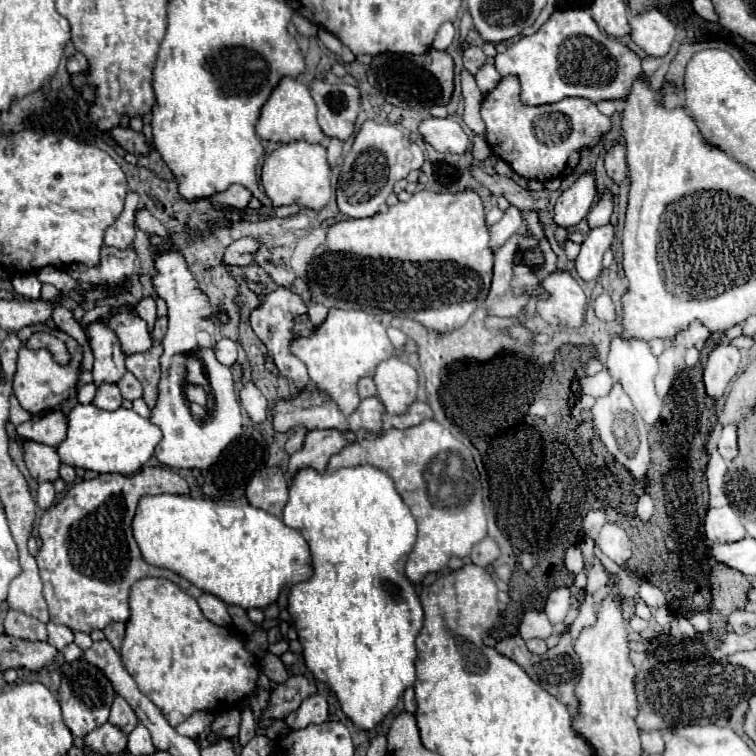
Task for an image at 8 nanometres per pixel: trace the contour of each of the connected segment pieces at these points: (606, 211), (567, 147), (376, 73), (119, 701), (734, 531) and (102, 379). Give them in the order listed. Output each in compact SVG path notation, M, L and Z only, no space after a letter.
M606 192L600 202L590 210L590 214L586 216L588 220L588 226L590 228L598 228L598 226L604 226L610 222L610 216L612 216L612 206L614 206L614 196L610 192Z
M504 76L482 100L482 120L488 128L488 144L492 152L506 160L520 176L540 182L558 178L572 152L594 148L612 128L612 120L598 112L596 104L586 98L564 98L546 106L522 104L520 82L516 76Z
M430 48L426 54L378 54L368 68L368 80L378 88L384 98L400 108L426 110L436 104L446 106L454 92L454 60L448 52Z
M116 696L116 700L112 702L112 708L110 708L110 718L108 718L110 724L116 724L122 732L130 734L132 728L136 728L138 724L138 718L134 714L134 710L130 708L130 704L122 698L122 696Z
M724 506L724 510L716 508L716 510L710 510L706 514L706 522L704 522L706 536L712 542L730 544L730 542L736 542L736 540L746 538L746 530L744 530L742 522L734 514L734 510L728 512L728 508L730 506Z
M92 322L86 328L90 338L90 348L94 352L94 370L92 380L96 386L100 384L118 384L126 374L124 354L120 350L120 342L112 330L108 330L106 322Z

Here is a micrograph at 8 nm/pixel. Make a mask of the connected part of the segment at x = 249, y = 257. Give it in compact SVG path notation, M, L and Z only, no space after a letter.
M248 236L246 238L240 238L240 240L236 240L236 242L230 244L230 248L224 252L224 260L222 262L226 266L228 264L248 266L254 260L258 248L260 248L260 242L256 238L248 238Z

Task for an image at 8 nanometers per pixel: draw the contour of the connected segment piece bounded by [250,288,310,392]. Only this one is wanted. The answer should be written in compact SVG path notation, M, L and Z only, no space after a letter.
M276 288L274 292L266 294L266 298L252 310L250 314L250 326L254 330L254 334L264 342L264 346L268 348L270 356L274 358L280 374L288 380L292 380L294 384L294 392L300 392L304 390L304 386L310 384L310 378L308 378L308 372L306 372L306 366L302 360L298 360L288 348L290 348L290 342L294 338L292 334L292 328L294 328L294 316L296 314L304 314L306 312L306 306L302 302L300 296L292 294L288 288Z

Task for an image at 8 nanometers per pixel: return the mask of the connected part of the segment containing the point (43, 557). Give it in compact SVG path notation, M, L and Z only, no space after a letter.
M144 466L132 476L100 474L92 480L74 484L66 496L54 504L40 520L38 534L42 540L36 556L40 578L44 582L44 600L48 604L50 620L68 626L72 632L104 630L112 622L126 622L130 616L128 592L130 586L146 576L172 580L184 592L198 598L200 588L192 586L178 574L146 564L132 538L132 518L140 496L146 494L190 494L182 476L170 468Z

